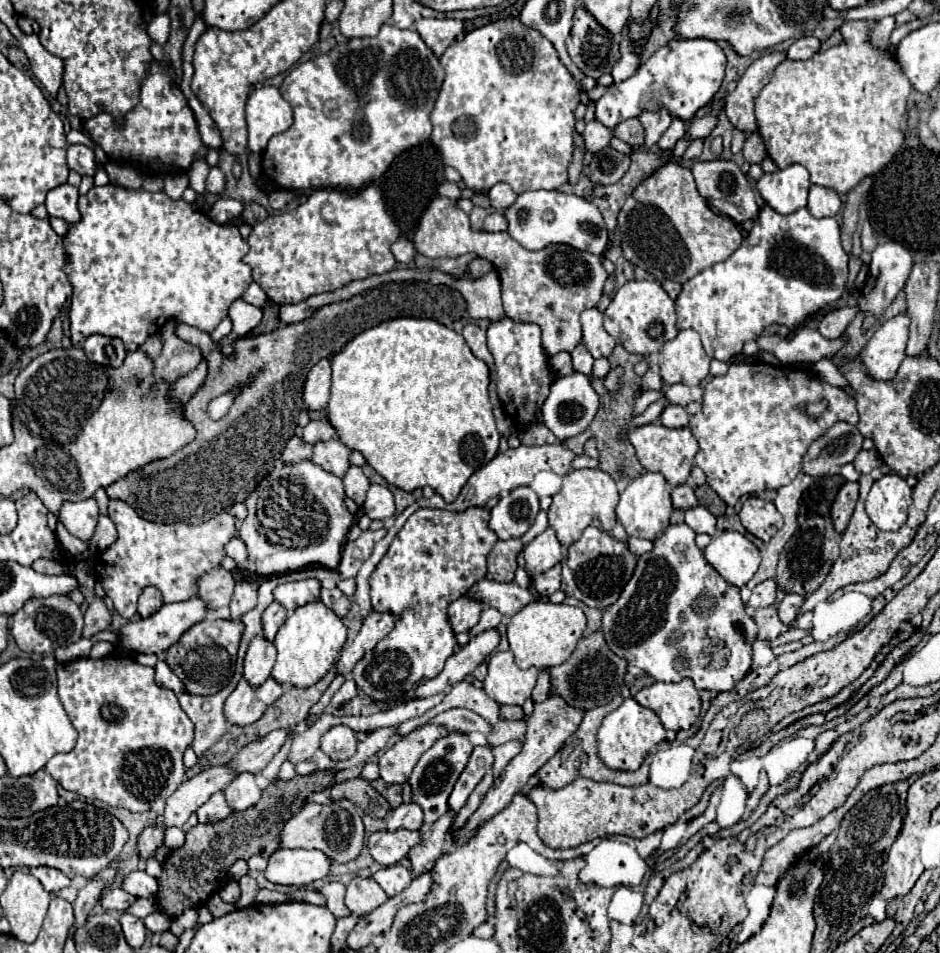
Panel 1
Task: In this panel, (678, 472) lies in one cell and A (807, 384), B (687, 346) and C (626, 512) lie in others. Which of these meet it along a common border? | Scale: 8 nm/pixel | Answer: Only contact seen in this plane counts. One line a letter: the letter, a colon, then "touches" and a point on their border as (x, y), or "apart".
A: touches (696, 443)
B: apart
C: touches (660, 475)

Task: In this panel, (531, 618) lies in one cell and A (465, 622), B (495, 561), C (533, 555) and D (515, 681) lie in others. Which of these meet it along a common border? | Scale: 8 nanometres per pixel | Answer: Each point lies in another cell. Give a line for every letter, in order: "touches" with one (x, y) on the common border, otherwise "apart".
A: apart
B: apart
C: apart
D: touches (518, 666)

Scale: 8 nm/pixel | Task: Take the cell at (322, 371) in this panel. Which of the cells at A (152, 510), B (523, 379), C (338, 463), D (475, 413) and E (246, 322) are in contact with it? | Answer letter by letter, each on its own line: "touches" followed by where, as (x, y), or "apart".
A: touches (304, 380)
B: apart
C: apart
D: touches (330, 383)
E: apart

